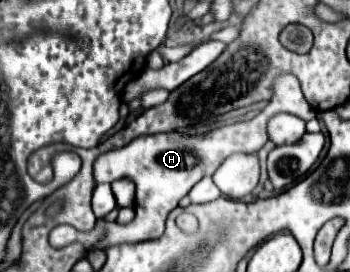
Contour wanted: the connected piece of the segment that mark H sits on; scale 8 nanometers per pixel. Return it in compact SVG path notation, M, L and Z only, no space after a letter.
M280 75L274 81L274 95L264 111L260 111L252 121L242 121L234 125L218 127L206 135L180 135L180 133L158 133L146 135L130 141L126 147L106 151L94 161L94 179L96 185L112 183L114 179L130 177L136 183L136 201L134 211L136 217L126 225L108 227L106 221L98 221L92 231L82 233L70 225L58 225L50 233L52 247L64 247L74 241L82 243L88 251L90 249L108 249L122 243L140 243L158 239L164 233L164 223L168 213L178 207L178 201L188 195L188 191L206 175L212 175L218 165L230 157L232 153L256 153L268 141L266 135L266 119L276 113L290 113L304 119L305 122L316 117L312 105L304 99L300 91L300 83L292 75Z

